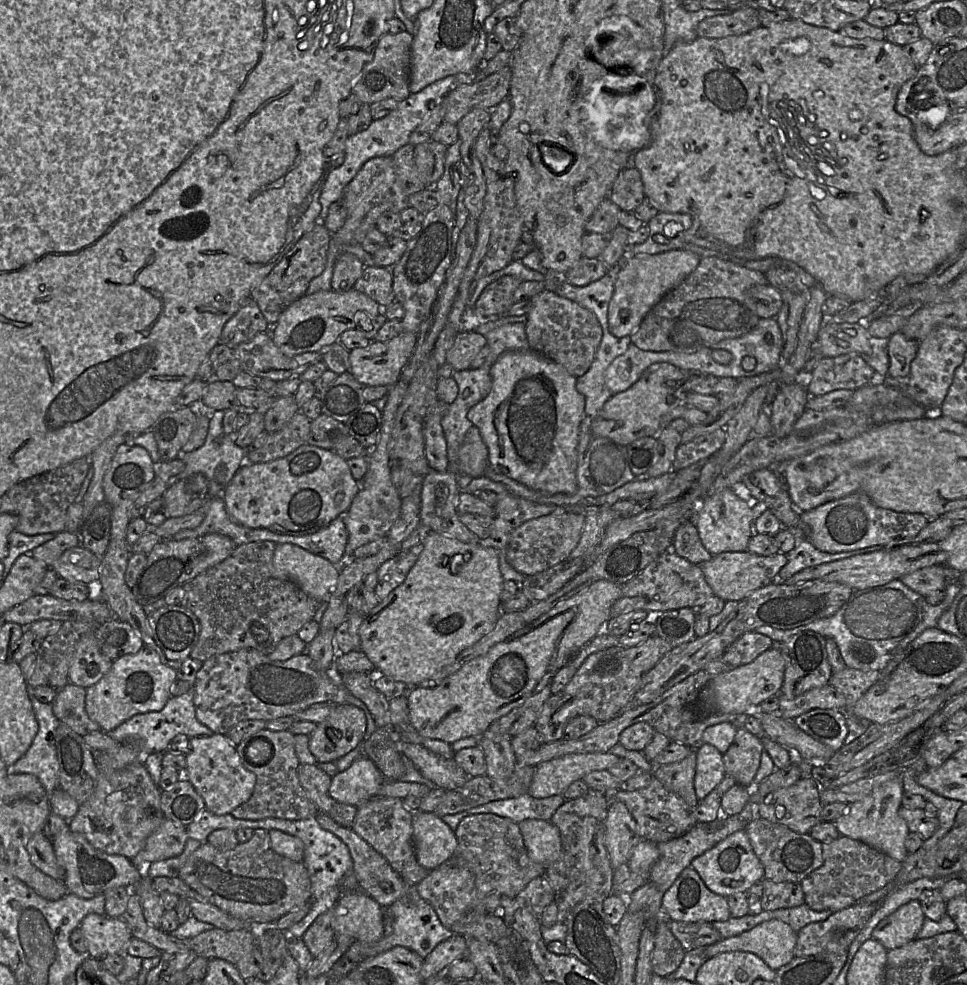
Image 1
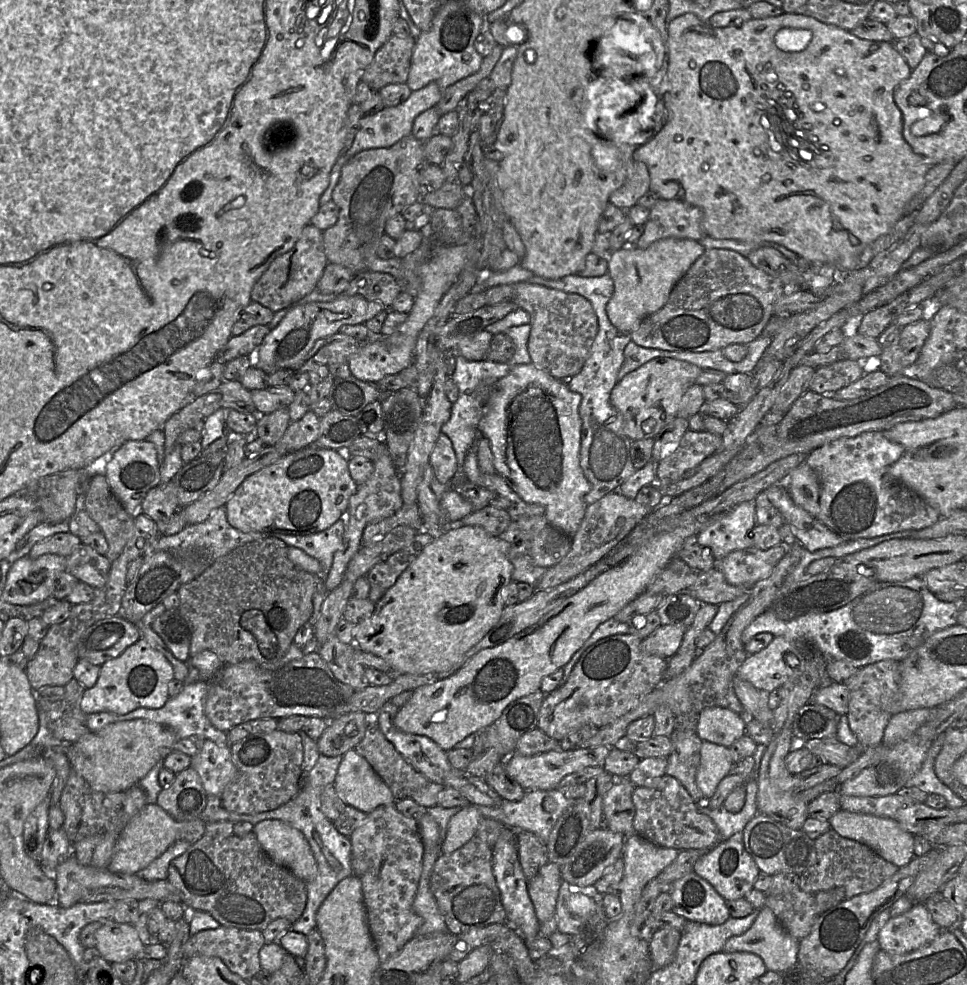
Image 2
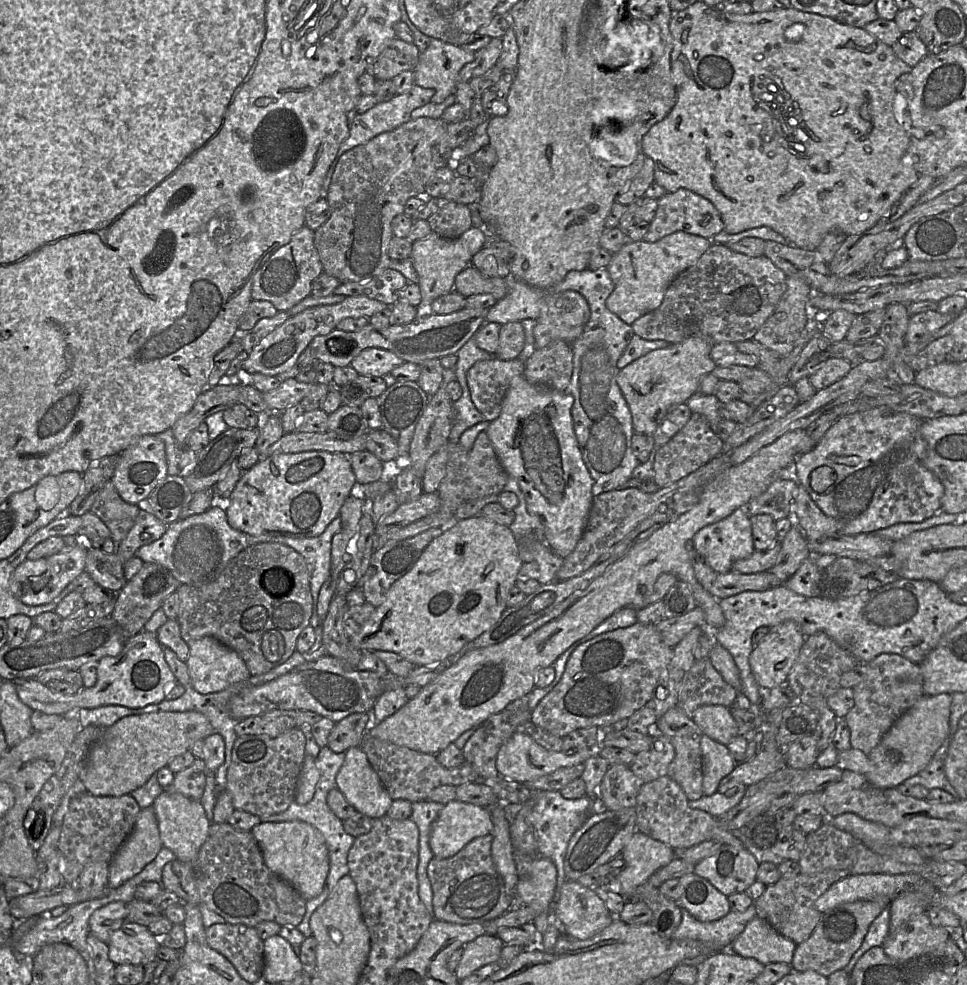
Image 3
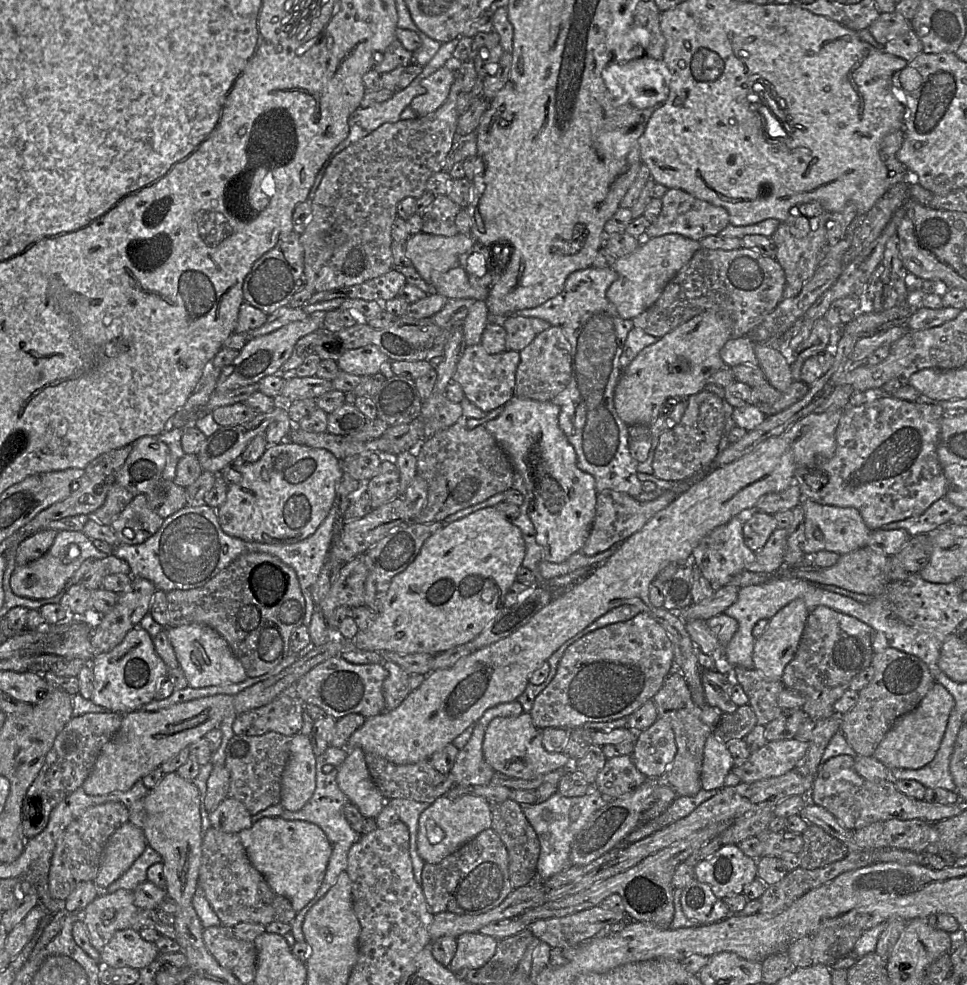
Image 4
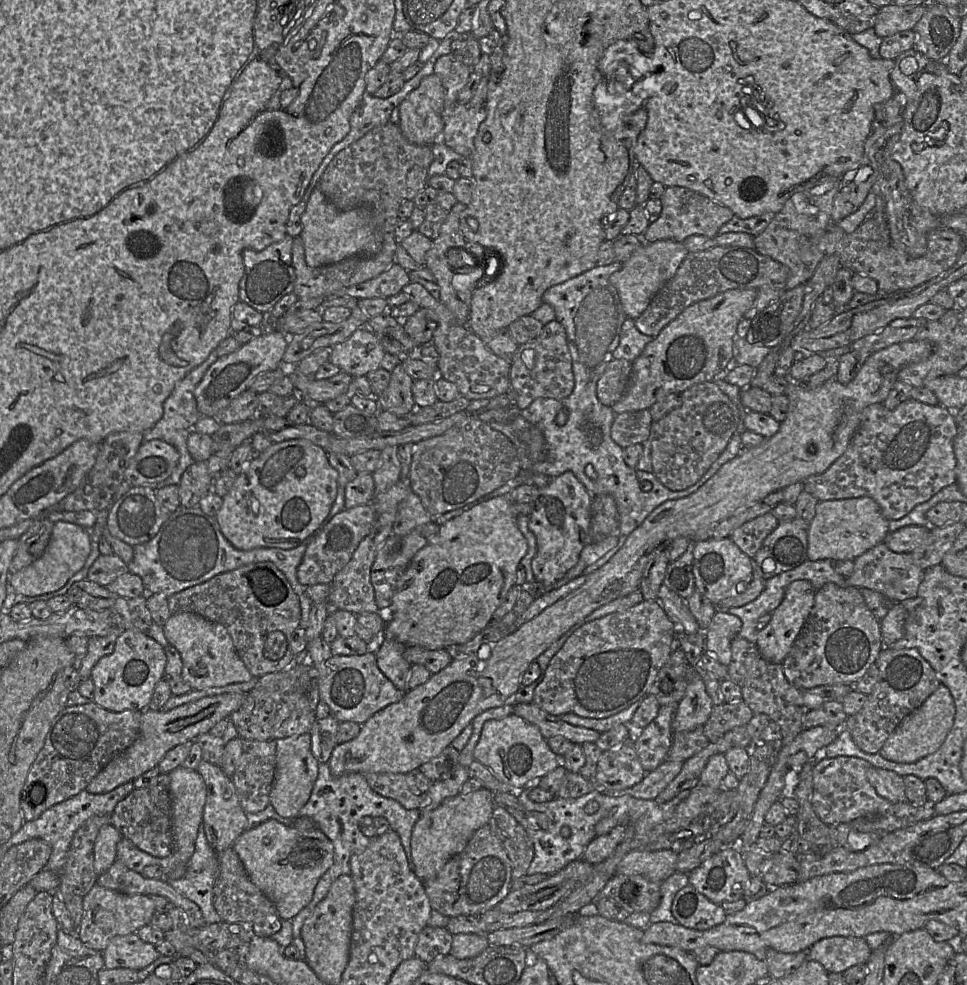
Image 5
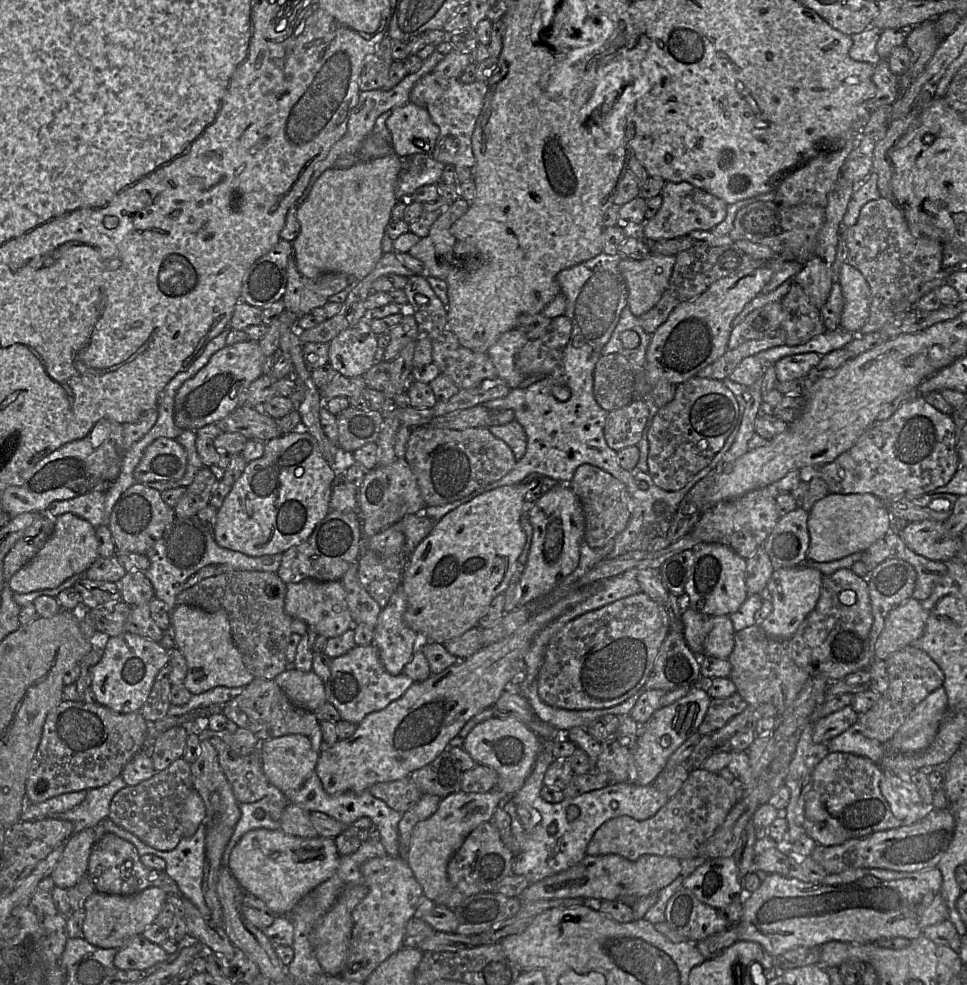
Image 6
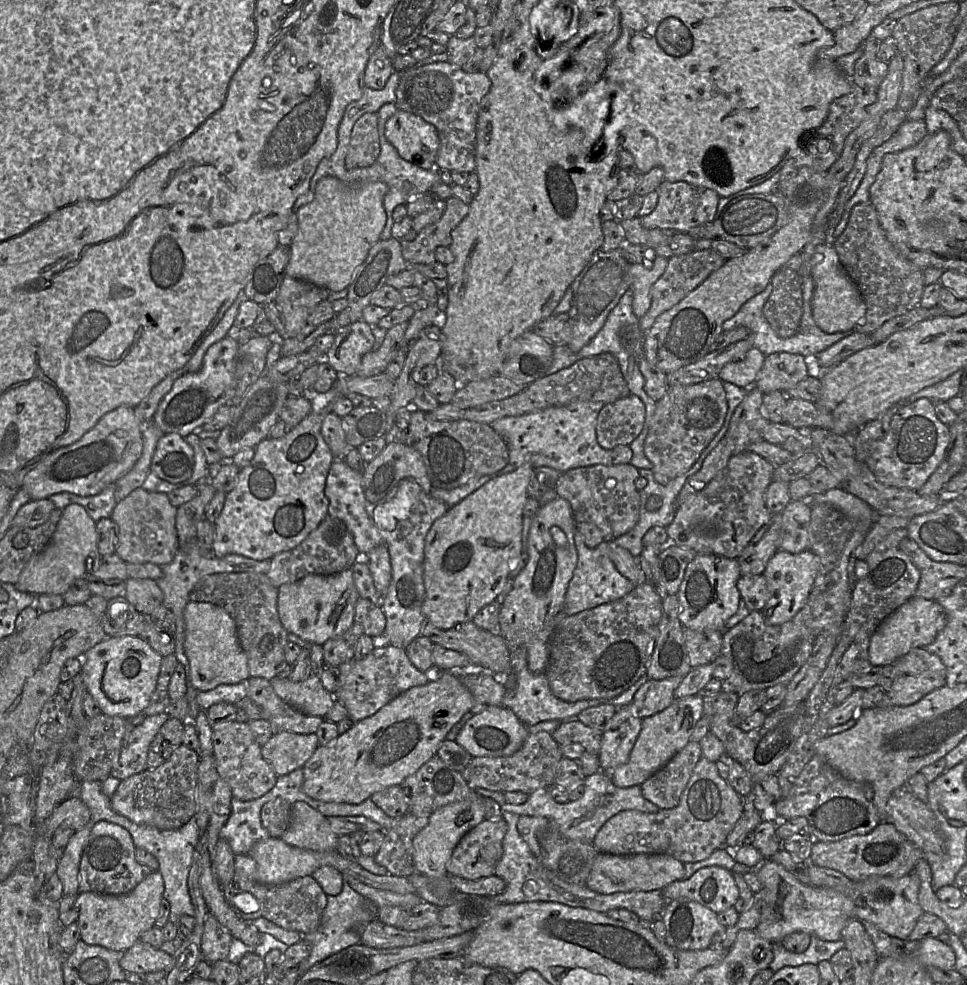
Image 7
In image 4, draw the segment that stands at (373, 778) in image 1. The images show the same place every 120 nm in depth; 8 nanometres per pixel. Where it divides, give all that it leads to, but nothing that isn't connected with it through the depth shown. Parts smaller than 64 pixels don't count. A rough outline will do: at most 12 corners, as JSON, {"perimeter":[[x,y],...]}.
{"perimeter":[[359,747],[347,749],[337,784],[363,817],[386,799]]}

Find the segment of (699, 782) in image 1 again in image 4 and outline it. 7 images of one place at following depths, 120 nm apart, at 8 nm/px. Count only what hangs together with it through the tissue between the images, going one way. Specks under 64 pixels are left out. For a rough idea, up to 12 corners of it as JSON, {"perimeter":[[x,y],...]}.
{"perimeter":[[711,733],[703,752],[702,789],[724,787],[733,767],[727,745]]}

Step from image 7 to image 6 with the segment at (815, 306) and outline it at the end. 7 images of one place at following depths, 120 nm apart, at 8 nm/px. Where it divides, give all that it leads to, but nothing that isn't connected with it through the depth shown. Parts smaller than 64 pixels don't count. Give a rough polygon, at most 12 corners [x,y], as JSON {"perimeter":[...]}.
{"perimeter":[[848,262],[837,281],[844,300],[839,327],[857,336],[870,315],[872,295]]}

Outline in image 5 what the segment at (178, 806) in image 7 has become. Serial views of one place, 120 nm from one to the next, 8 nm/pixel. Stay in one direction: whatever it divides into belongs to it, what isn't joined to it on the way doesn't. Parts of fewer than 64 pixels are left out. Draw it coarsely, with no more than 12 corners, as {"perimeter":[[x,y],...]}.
{"perimeter":[[169,774],[117,803],[110,824],[140,850],[173,852]]}

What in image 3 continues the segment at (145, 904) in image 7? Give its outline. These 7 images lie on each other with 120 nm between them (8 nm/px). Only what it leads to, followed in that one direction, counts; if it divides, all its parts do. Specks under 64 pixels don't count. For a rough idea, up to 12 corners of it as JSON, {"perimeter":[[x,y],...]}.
{"perimeter":[[115,901],[95,910],[89,933],[107,944],[127,914]]}

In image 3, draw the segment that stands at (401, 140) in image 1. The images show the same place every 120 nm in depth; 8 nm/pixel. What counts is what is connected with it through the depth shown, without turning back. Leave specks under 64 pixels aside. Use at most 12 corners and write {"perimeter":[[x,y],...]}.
{"perimeter":[[416,84],[401,95],[351,116],[324,178],[326,198],[339,158],[346,151],[408,122],[435,91]]}

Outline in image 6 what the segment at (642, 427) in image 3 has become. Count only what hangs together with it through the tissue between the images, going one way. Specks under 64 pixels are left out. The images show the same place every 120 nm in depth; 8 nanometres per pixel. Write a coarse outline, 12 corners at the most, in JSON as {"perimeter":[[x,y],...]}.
{"perimeter":[[786,260],[717,280],[651,334],[646,381],[678,385],[727,350]]}

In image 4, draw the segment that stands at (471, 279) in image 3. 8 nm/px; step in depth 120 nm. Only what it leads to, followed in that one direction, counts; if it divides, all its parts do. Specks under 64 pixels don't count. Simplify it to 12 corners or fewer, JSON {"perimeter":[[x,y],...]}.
{"perimeter":[[457,265],[433,273],[430,285],[447,299],[486,301],[489,288],[472,286]]}

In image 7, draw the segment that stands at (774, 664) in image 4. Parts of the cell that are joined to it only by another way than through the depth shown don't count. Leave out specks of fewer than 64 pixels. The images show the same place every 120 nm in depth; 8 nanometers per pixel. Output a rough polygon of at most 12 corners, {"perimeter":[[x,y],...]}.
{"perimeter":[[778,550],[763,573],[768,625],[791,620],[819,571],[811,550]]}

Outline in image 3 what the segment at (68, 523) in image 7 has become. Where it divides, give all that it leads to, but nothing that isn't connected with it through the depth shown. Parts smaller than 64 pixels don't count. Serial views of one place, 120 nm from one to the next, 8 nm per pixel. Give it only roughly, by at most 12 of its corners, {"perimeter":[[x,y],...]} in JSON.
{"perimeter":[[88,545],[26,559],[10,578],[20,602],[51,602],[85,570]]}

